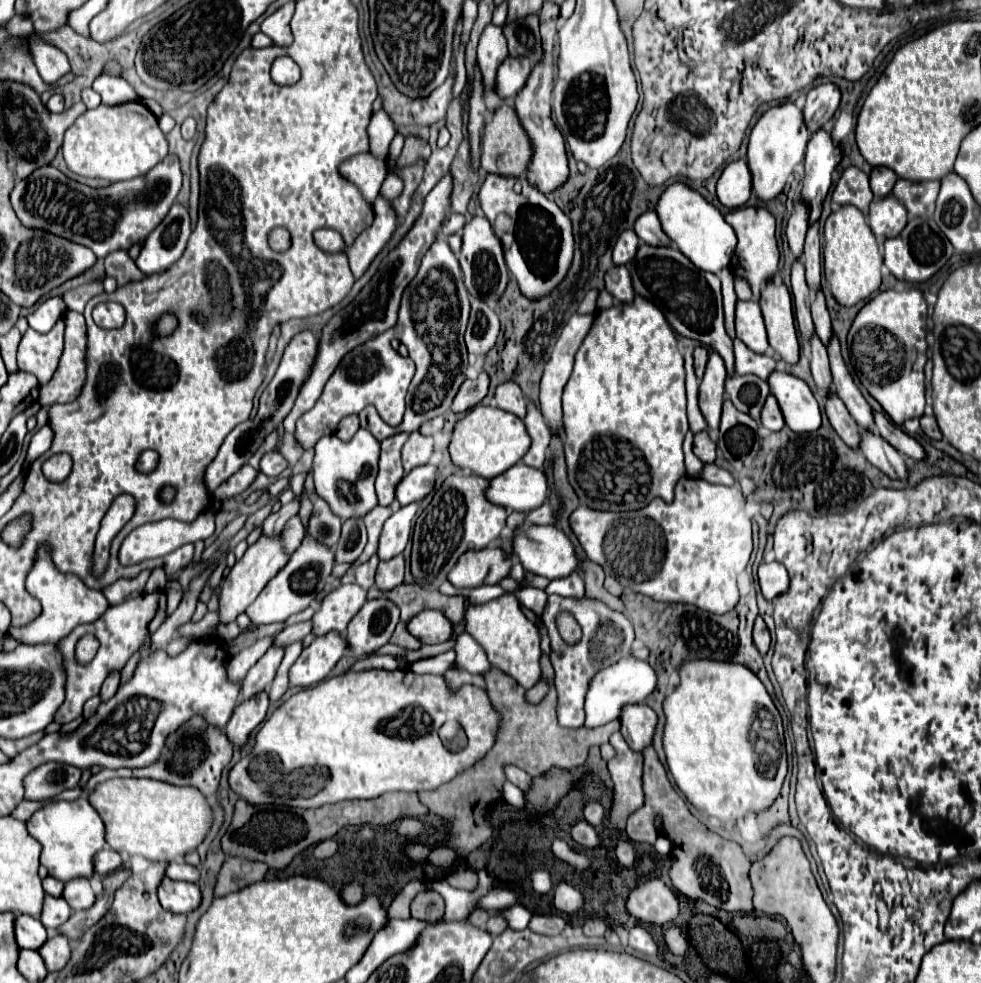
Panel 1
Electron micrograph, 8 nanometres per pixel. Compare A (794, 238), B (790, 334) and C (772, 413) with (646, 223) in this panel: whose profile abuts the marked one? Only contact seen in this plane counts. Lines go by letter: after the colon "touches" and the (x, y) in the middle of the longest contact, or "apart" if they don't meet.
A: apart
B: apart
C: apart

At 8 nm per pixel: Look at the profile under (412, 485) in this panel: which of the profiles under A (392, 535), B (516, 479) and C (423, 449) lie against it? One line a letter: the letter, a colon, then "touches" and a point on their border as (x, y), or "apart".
A: touches (408, 503)
B: apart
C: touches (417, 467)

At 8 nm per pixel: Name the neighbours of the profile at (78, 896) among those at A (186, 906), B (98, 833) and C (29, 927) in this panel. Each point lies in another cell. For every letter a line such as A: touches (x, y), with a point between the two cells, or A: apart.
A: apart
B: touches (79, 876)
C: apart

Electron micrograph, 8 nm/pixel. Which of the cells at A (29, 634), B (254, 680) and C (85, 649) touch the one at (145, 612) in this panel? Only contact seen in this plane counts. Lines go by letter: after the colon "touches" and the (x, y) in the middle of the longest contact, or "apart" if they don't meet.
A: touches (84, 623)
B: apart
C: touches (94, 654)

